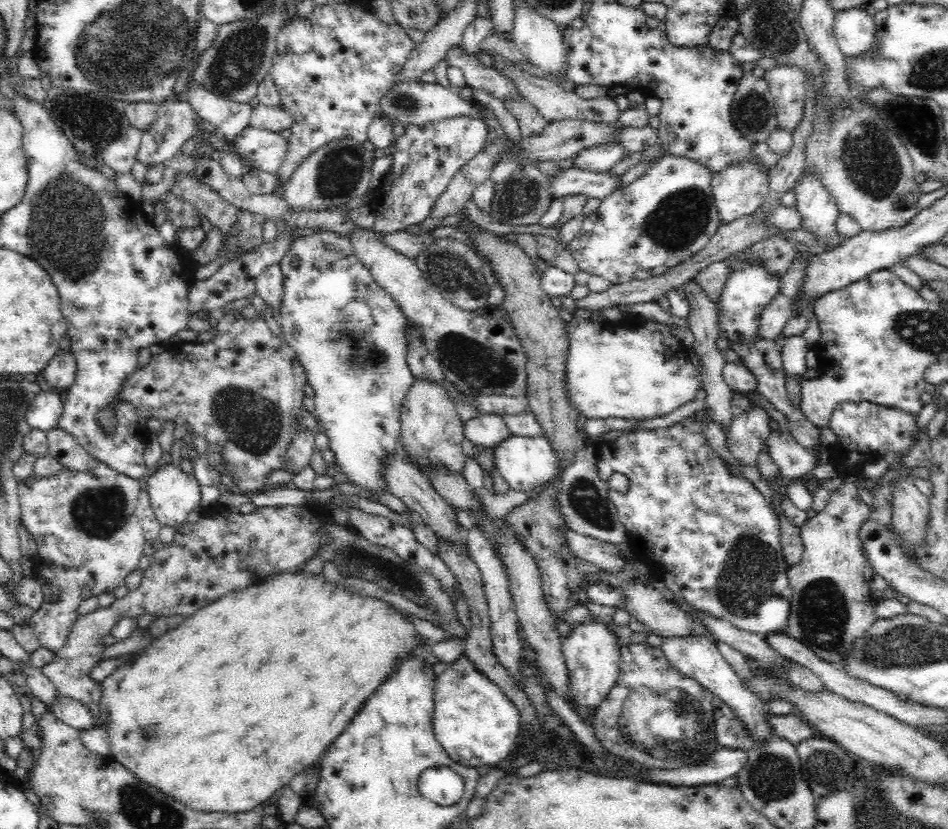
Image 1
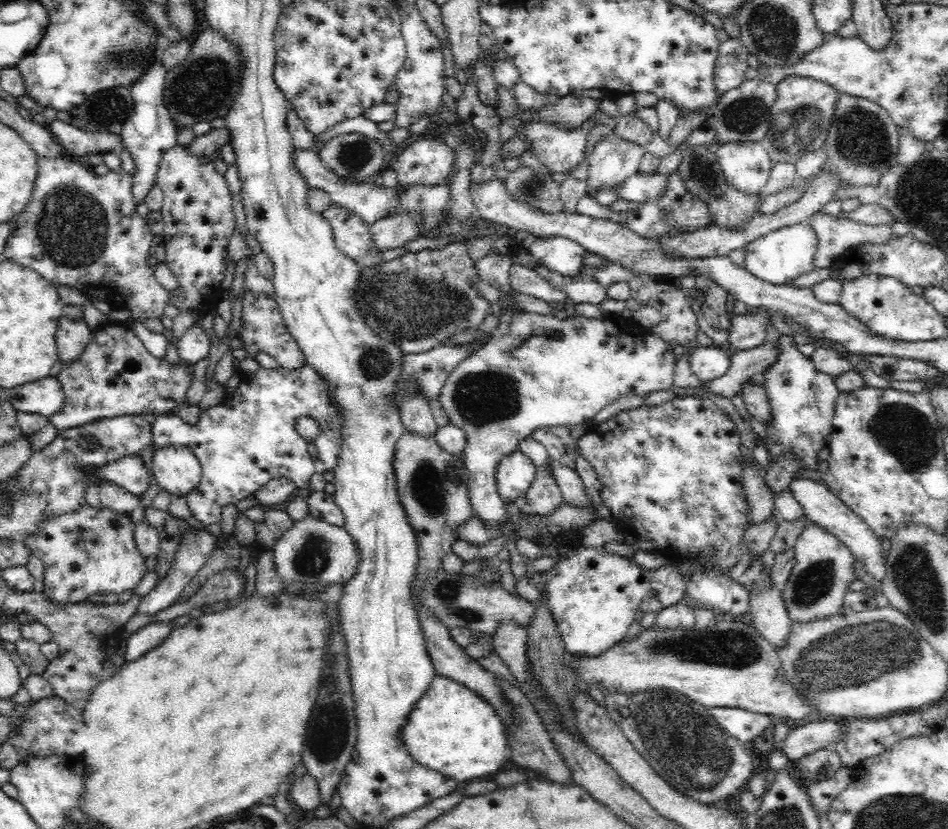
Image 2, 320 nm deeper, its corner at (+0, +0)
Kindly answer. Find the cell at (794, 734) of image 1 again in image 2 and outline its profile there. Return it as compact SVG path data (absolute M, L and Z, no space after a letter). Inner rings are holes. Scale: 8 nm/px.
M738 707L708 710L708 714L718 722L724 732L736 738L740 746L749 747L752 739L760 736L773 721L769 715Z

